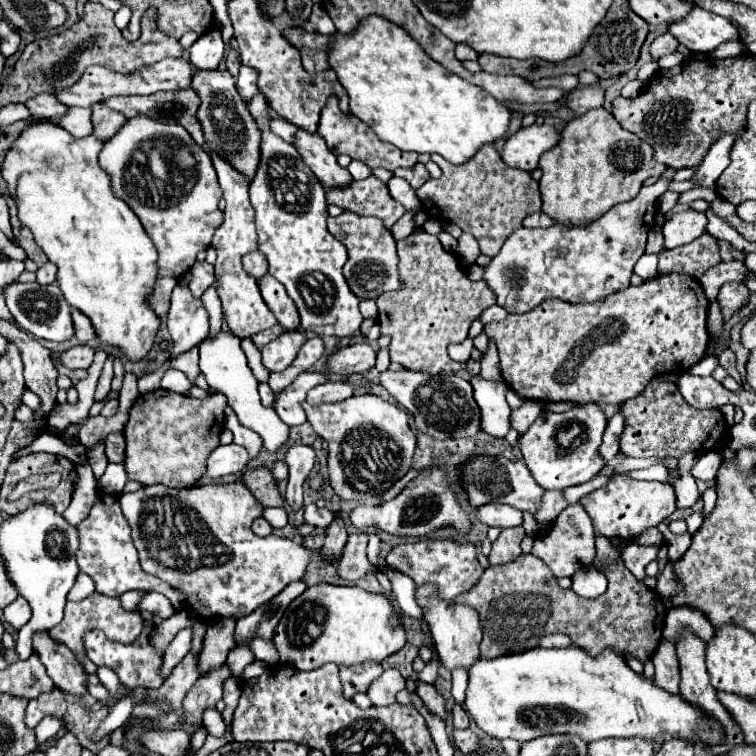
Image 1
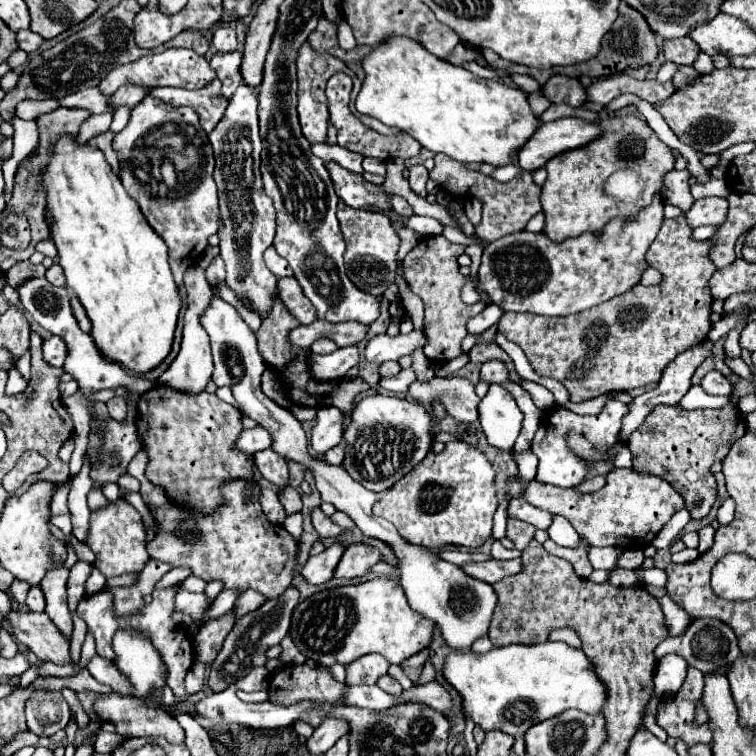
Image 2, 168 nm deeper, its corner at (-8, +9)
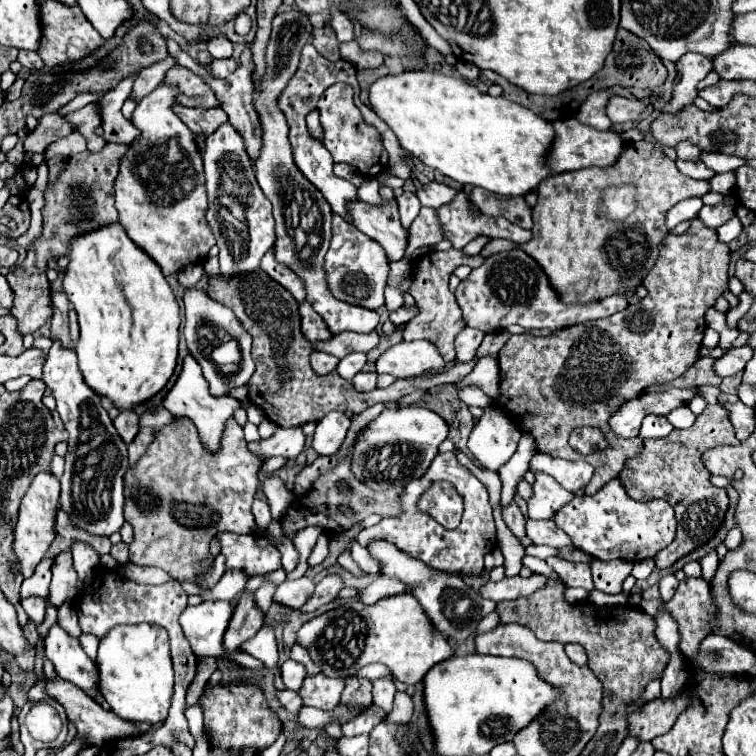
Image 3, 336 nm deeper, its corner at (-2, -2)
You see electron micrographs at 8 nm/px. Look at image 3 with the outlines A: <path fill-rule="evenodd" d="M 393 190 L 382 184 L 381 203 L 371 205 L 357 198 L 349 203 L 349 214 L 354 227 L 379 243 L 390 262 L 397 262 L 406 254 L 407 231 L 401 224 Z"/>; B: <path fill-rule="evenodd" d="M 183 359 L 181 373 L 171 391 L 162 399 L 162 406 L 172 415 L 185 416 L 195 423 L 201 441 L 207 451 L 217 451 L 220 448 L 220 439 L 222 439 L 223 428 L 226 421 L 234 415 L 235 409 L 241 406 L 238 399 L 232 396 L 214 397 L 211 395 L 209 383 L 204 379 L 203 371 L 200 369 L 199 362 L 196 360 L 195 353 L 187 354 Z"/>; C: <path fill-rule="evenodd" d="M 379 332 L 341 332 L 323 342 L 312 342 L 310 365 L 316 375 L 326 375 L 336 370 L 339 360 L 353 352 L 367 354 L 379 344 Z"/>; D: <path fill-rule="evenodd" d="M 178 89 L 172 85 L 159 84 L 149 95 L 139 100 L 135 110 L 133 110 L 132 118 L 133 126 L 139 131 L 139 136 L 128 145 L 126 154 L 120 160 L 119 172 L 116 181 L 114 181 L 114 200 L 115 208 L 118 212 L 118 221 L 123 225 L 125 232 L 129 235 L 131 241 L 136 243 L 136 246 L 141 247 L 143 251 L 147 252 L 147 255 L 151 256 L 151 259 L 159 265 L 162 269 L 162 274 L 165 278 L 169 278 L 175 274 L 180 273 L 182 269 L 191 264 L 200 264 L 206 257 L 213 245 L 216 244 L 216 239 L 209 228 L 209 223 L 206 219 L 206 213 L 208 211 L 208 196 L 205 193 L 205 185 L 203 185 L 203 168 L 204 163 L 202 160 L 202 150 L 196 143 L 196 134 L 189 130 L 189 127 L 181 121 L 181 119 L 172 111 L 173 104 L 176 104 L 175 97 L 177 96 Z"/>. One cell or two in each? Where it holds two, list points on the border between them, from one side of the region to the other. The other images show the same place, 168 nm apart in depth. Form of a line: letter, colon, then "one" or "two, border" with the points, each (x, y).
A: one
B: one
C: two, border (312, 350), (328, 352), (339, 359)
D: one

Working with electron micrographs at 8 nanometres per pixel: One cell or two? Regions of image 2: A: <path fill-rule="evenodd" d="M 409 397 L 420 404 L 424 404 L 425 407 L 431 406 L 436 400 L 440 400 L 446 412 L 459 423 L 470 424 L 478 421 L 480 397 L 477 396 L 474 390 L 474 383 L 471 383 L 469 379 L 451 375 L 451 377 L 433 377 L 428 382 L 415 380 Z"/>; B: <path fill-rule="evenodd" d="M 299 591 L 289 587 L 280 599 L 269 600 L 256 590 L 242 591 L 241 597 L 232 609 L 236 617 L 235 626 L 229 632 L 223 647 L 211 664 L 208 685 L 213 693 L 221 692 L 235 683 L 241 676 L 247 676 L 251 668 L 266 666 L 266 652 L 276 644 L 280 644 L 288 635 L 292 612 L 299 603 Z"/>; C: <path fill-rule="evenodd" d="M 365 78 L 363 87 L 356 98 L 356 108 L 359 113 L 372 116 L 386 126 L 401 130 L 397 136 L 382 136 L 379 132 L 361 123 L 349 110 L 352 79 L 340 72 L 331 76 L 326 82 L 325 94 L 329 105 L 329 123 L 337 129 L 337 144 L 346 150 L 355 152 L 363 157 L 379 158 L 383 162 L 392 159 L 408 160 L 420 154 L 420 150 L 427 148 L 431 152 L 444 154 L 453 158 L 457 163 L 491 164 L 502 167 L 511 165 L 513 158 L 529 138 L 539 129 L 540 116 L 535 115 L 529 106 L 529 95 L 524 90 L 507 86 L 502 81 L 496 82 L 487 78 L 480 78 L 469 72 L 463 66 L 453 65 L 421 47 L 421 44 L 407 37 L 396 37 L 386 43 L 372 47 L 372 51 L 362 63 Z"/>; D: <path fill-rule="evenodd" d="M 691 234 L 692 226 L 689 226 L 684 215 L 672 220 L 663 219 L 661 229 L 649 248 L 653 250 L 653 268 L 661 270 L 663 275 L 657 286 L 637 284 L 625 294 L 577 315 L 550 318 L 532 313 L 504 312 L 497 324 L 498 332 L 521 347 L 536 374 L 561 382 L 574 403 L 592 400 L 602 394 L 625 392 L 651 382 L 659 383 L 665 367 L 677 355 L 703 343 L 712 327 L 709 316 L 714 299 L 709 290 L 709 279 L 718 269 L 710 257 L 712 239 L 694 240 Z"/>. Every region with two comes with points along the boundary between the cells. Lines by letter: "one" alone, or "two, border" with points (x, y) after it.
A: one
B: two, border (268, 599), (254, 610), (236, 619)
C: two, border (401, 132), (408, 133), (422, 146)
D: one

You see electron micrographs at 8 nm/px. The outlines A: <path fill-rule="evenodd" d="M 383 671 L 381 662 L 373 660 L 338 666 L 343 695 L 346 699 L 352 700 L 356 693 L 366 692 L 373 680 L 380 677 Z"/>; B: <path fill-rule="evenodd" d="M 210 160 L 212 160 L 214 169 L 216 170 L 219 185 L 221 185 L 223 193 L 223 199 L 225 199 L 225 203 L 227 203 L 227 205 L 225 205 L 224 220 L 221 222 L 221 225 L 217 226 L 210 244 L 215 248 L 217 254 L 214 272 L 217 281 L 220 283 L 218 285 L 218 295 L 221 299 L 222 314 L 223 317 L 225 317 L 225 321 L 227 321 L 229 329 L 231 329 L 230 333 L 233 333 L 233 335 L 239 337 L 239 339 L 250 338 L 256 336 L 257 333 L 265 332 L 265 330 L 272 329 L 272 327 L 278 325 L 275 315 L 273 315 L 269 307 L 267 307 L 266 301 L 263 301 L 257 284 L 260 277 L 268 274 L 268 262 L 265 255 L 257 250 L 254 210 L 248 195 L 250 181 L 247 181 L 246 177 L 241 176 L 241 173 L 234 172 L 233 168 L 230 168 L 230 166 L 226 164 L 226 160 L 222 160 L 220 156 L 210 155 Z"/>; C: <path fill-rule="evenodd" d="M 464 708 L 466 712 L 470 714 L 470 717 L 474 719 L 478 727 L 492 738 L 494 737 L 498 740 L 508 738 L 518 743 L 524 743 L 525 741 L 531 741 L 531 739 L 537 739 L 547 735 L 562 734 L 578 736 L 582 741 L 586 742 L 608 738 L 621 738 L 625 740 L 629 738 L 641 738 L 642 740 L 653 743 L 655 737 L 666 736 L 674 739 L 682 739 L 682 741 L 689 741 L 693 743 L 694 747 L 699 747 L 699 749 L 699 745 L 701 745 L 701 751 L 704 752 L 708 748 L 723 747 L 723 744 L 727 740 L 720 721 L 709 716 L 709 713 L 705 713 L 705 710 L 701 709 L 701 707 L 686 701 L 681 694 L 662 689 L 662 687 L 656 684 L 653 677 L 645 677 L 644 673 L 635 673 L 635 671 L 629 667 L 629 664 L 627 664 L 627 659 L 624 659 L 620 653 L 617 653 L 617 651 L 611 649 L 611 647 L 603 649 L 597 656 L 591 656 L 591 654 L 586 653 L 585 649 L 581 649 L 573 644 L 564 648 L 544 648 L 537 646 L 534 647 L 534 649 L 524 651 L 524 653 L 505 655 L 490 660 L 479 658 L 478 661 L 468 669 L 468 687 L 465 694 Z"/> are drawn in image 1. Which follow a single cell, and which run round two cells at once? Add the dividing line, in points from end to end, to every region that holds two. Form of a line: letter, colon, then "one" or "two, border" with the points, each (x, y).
A: one
B: two, border (256, 250), (247, 252), (241, 258), (241, 266), (248, 274), (257, 279)
C: one

